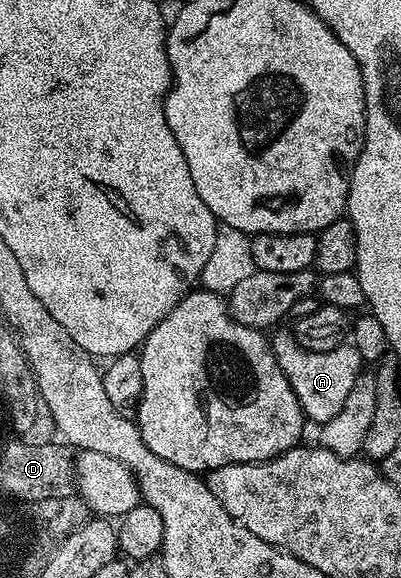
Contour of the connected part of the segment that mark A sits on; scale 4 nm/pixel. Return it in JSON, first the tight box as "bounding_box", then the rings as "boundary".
{"bounding_box":[269,330,365,426],"boundary":[[[291,330],[279,332],[275,337],[272,335],[269,343],[277,366],[281,366],[293,394],[297,394],[297,402],[304,417],[310,423],[312,420],[315,426],[329,422],[329,418],[333,418],[341,411],[341,406],[345,406],[349,393],[353,390],[353,382],[357,382],[360,372],[365,368],[365,361],[354,344],[344,342],[341,346],[324,352],[305,350],[305,346],[295,341],[295,333]]]}

